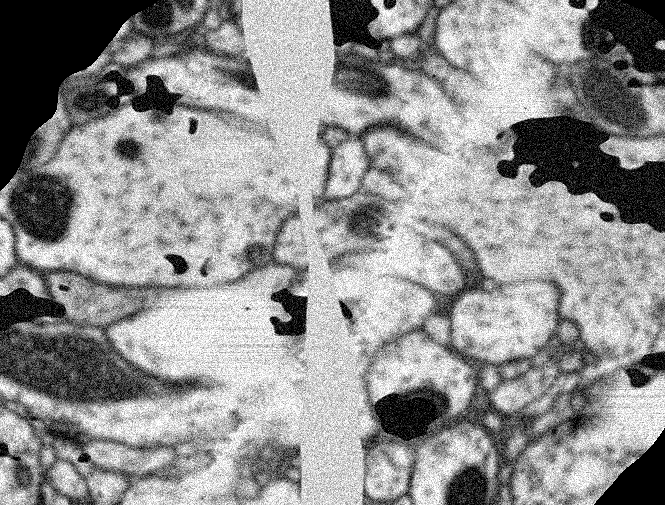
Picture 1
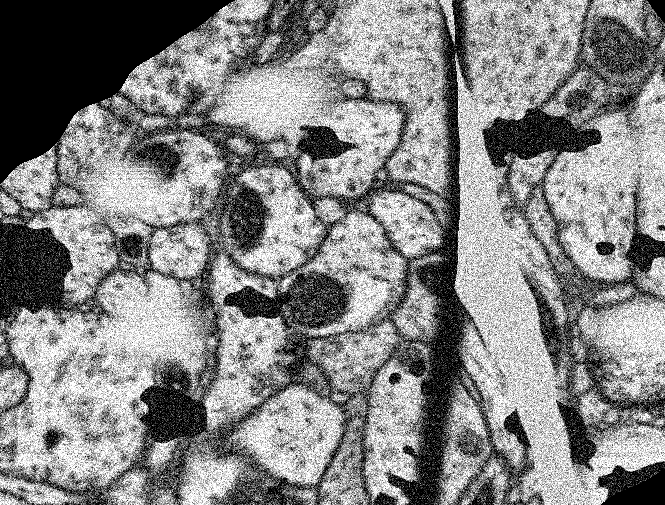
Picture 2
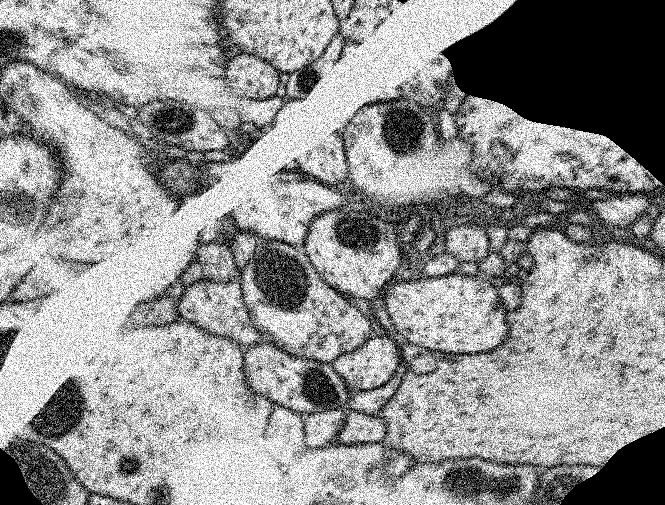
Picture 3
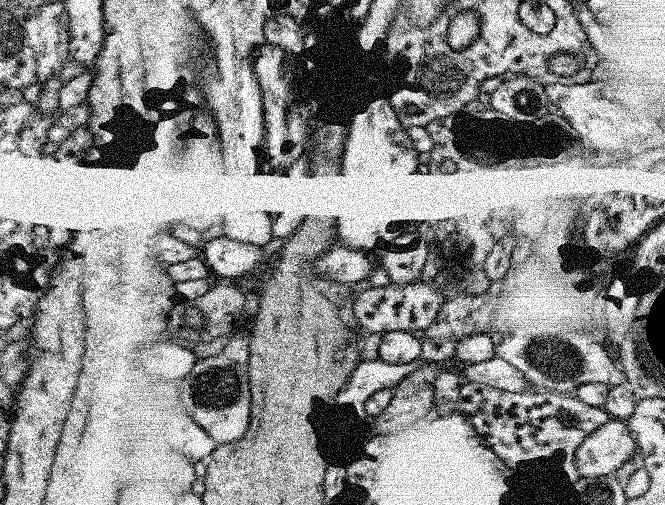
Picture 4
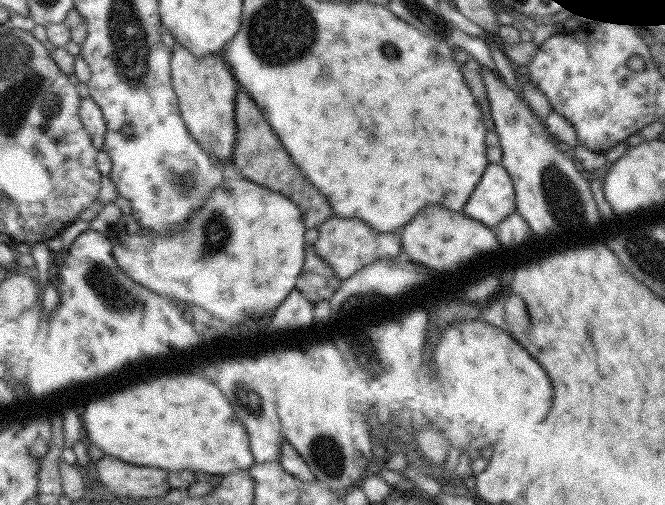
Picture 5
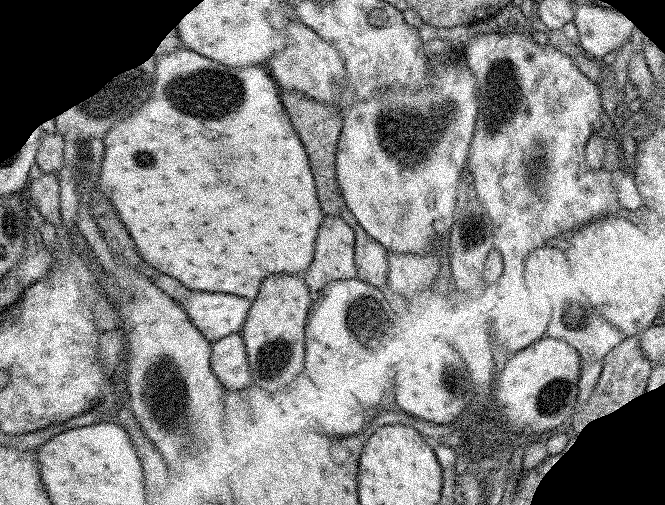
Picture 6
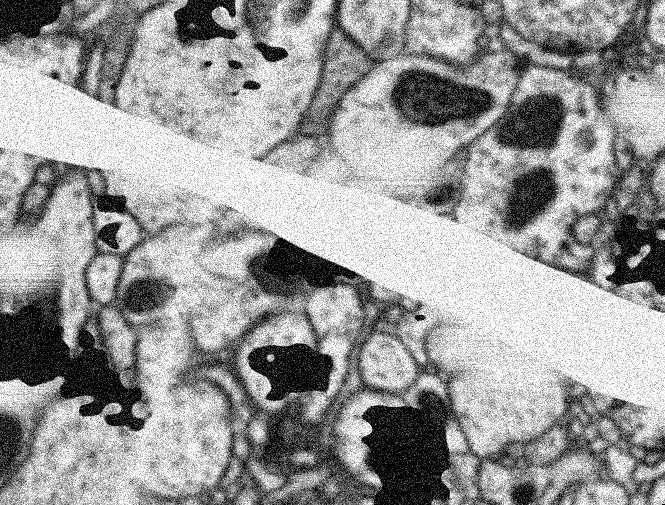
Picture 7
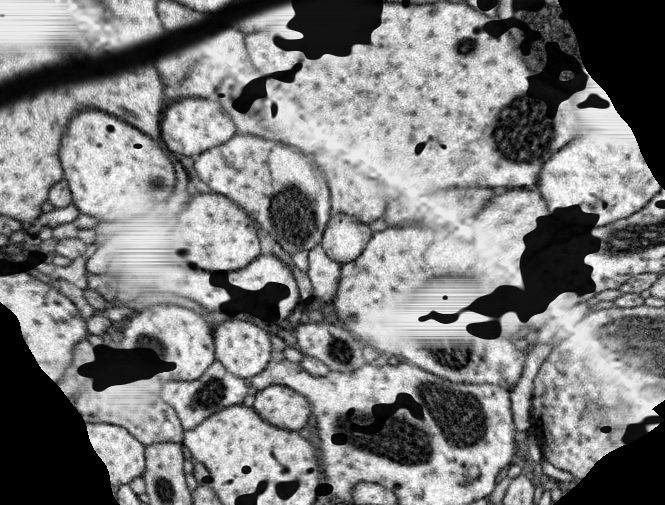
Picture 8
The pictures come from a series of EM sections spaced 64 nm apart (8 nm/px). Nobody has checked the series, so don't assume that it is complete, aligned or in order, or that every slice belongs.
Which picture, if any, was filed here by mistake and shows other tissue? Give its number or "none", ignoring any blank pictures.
4

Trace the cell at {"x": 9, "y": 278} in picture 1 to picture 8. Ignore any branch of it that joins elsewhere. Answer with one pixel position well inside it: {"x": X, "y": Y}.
{"x": 513, "y": 225}

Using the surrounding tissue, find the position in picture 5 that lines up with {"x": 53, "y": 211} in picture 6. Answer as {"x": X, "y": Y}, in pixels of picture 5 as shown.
{"x": 488, "y": 25}

